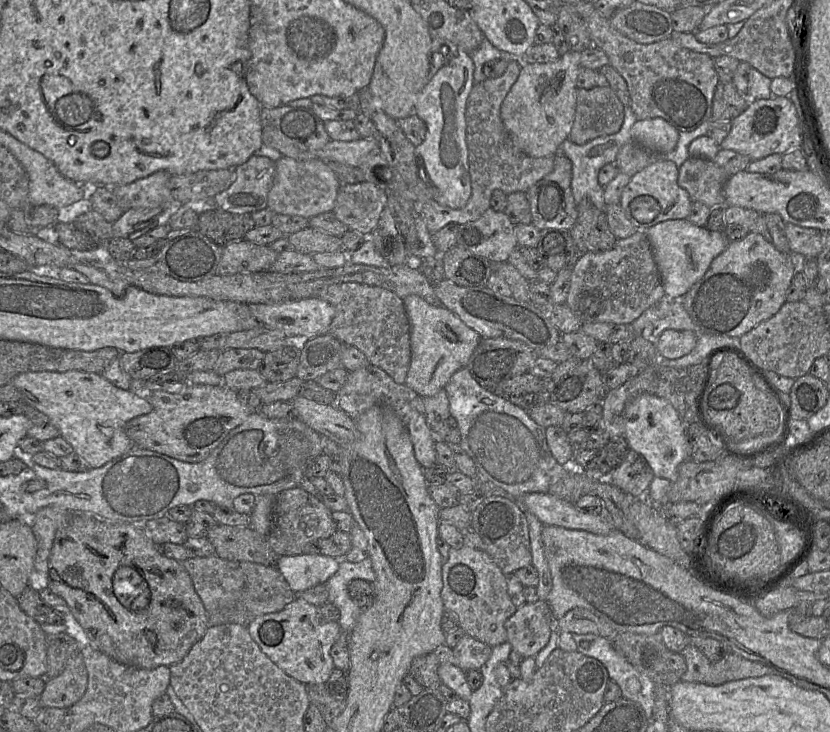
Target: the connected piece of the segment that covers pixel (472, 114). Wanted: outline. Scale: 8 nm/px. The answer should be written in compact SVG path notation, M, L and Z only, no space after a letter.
M521 60L509 62L502 76L475 83L466 101L466 144L472 194L461 209L452 209L429 200L421 205L421 213L429 232L435 233L448 224L462 225L479 219L490 207L494 190L505 194L525 192L554 168L554 156L533 158L518 150L512 143L500 116L503 100L521 71Z

